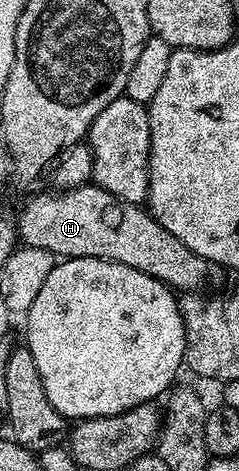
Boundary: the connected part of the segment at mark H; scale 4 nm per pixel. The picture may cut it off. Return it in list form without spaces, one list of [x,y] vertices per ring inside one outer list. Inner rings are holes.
[[[87,183],[75,189],[61,191],[38,191],[16,217],[18,235],[23,246],[43,248],[52,252],[58,259],[97,259],[99,261],[115,261],[124,263],[126,269],[140,271],[143,277],[151,277],[159,283],[177,291],[179,294],[197,293],[205,290],[205,285],[218,285],[222,281],[223,266],[215,261],[206,261],[196,251],[184,247],[176,235],[164,231],[156,218],[150,216],[142,205],[133,205],[127,201],[116,199],[99,185]]]

